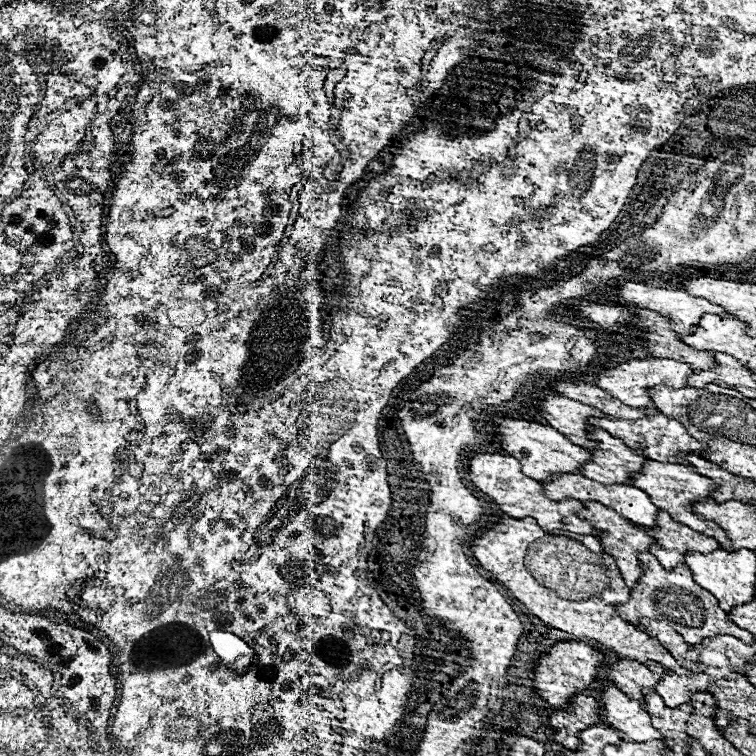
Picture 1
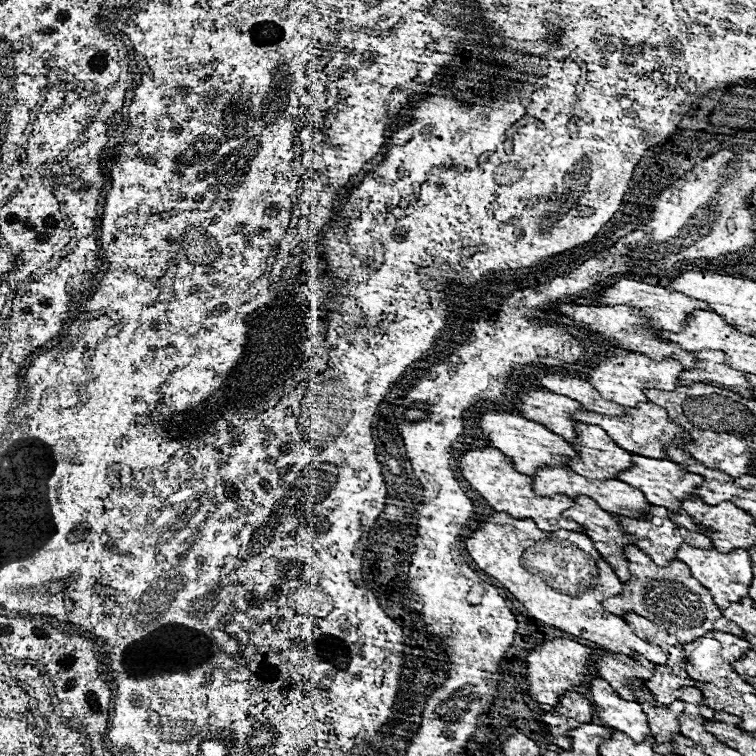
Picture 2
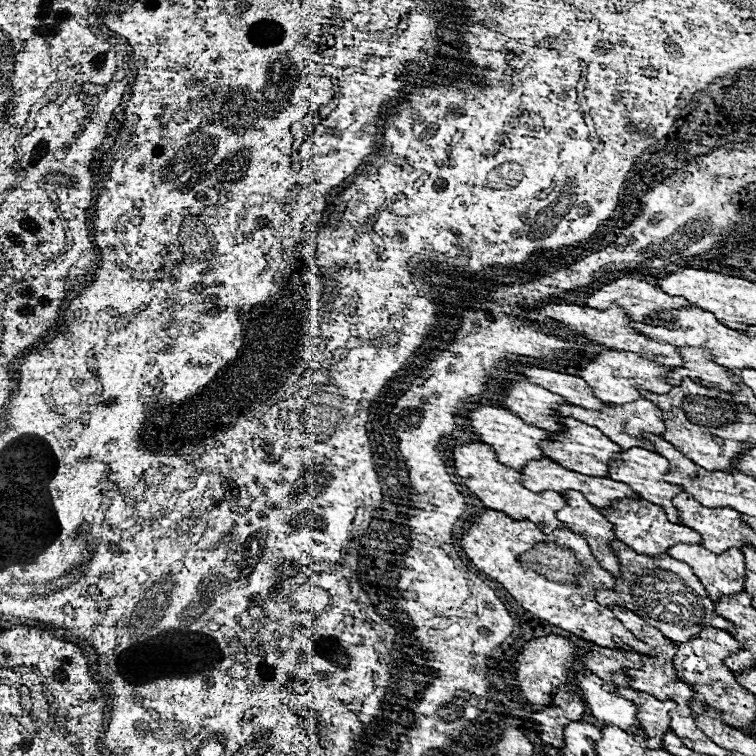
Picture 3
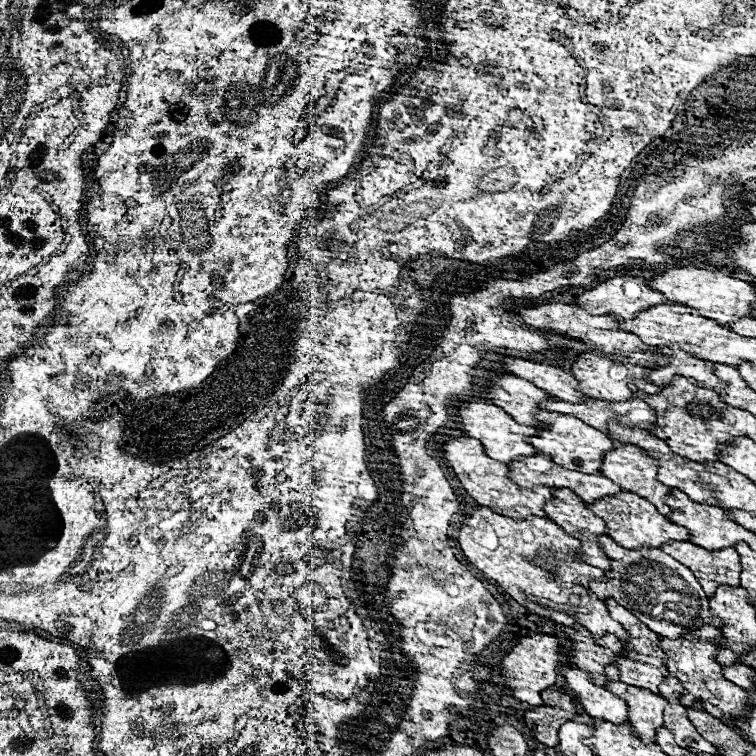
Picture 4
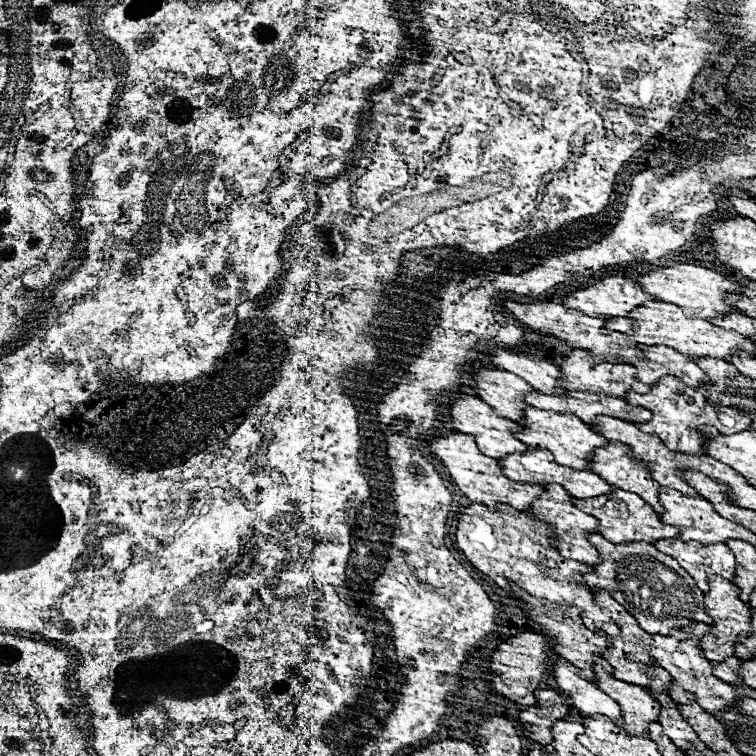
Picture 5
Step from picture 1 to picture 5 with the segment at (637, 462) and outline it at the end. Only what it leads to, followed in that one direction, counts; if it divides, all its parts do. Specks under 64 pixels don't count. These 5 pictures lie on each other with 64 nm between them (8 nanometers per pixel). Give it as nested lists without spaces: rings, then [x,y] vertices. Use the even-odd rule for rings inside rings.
[[[528,406],[526,410],[526,420],[522,422],[522,432],[516,434],[526,446],[536,448],[536,450],[550,450],[556,458],[558,464],[574,468],[574,470],[590,470],[590,456],[596,448],[606,446],[608,440],[604,440],[602,434],[594,432],[588,424],[580,422],[580,418],[572,414],[558,414],[552,410],[540,410]]]

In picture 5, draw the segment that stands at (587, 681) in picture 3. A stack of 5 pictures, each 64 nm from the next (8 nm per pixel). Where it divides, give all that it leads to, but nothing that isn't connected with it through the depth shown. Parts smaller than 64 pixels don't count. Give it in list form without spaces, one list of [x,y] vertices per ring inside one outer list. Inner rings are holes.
[[[556,660],[552,668],[552,676],[558,682],[558,688],[568,694],[572,700],[572,706],[580,712],[592,716],[602,714],[610,720],[618,720],[622,716],[620,706],[608,698],[596,684],[586,682],[582,676],[578,676],[578,668],[568,664],[566,660]]]

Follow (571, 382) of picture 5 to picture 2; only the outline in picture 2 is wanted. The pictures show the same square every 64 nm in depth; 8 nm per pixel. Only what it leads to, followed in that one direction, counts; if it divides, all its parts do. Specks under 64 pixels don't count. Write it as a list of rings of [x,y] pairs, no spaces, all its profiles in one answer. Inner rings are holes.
[[[630,352],[626,356],[612,356],[610,360],[606,360],[604,364],[596,366],[588,376],[590,376],[590,384],[602,394],[604,400],[612,400],[618,402],[622,406],[634,408],[640,402],[648,402],[648,398],[642,394],[642,390],[646,388],[658,388],[658,390],[674,390],[678,384],[678,376],[684,372],[684,366],[676,360],[662,360],[656,362],[644,354],[636,354]]]

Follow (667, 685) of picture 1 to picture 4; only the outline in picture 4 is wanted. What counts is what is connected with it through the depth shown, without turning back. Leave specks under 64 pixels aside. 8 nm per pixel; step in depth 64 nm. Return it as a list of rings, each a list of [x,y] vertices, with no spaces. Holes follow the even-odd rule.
[[[633,650],[628,651],[626,656],[628,658],[620,658],[616,664],[620,680],[626,684],[632,684],[636,688],[648,688],[654,694],[658,694],[658,686],[662,684],[664,676],[670,674],[668,668],[657,666],[655,657],[639,654]]]

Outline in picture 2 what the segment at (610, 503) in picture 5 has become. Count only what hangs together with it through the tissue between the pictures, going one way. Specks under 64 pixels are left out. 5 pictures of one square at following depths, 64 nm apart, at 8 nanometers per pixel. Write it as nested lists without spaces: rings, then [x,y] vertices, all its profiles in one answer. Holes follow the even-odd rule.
[[[654,506],[646,520],[632,520],[622,516],[616,516],[616,520],[622,524],[624,532],[640,538],[636,546],[644,550],[658,566],[668,566],[672,560],[676,560],[676,550],[682,544],[702,550],[712,548],[708,536],[684,530],[684,526],[676,526],[662,506]]]

